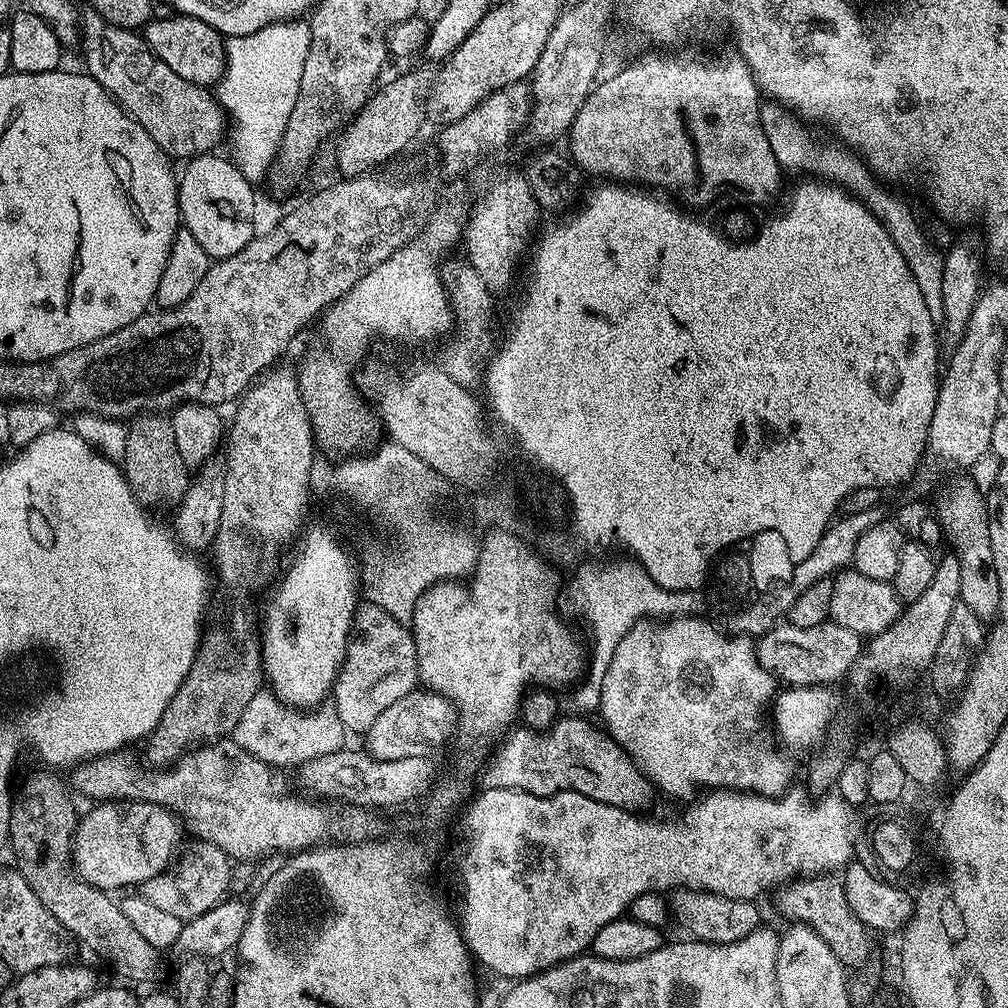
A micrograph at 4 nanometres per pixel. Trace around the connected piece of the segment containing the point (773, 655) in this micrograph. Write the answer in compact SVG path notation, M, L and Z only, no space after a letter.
M781 622L771 628L765 636L755 641L756 657L765 668L771 670L788 686L805 684L833 685L836 681L849 675L850 669L860 657L862 640L846 630L846 626L838 626L831 622L814 626L794 626Z

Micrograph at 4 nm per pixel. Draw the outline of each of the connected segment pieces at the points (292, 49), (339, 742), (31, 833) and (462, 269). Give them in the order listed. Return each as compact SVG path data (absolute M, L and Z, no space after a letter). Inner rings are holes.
M304 18L279 20L254 34L227 37L224 52L228 61L224 63L224 77L215 85L214 95L231 121L231 159L247 180L259 182L273 167L290 110L294 110L298 98L302 66L306 66L309 50L310 26Z
M268 690L258 691L254 698L250 698L246 710L242 710L242 718L238 718L238 726L231 734L231 739L242 746L246 754L254 754L254 758L277 770L291 769L310 758L322 758L322 754L334 754L339 748L345 747L344 737L346 731L332 706L299 712L283 704Z
M48 771L48 772L32 772L32 773L29 774L28 777L25 778L24 781L21 782L21 784L20 784L20 781L19 781L18 791L15 793L14 799L12 801L12 813L10 814L10 830L8 831L8 844L10 845L10 849L12 848L13 858L16 859L16 860L13 860L14 861L14 866L22 874L22 878L26 878L26 882L30 882L30 890L34 890L34 894L38 894L38 902L42 902L42 906L46 906L46 910L50 910L50 914L54 914L54 918L57 920L57 922L64 929L66 929L68 931L69 936L75 938L77 941L79 941L79 943L80 943L80 940L81 940L81 942L84 943L85 946L88 947L89 950L92 951L94 955L101 956L101 958L104 959L105 962L108 963L109 966L112 967L113 970L116 971L118 975L125 976L126 979L133 980L133 982L136 983L136 984L152 984L164 972L163 966L160 965L160 956L162 956L161 949L155 948L154 946L150 946L150 942L146 942L146 938L142 938L142 934L138 934L138 930L134 930L134 925L132 925L131 922L129 922L127 920L126 914L122 914L122 910L120 909L119 903L117 903L117 901L115 899L112 901L111 898L108 897L108 896L111 896L111 895L109 895L109 893L107 891L105 891L105 889L95 888L92 884L87 884L86 881L83 880L83 878L81 878L81 876L76 875L76 869L73 868L73 866L72 866L72 845L73 845L73 843L75 841L75 838L76 838L76 826L77 826L77 823L78 823L78 811L76 812L75 806L72 805L71 798L68 797L69 789L66 787L66 784L65 784L66 789L64 789L63 782L58 780L56 777L51 776L51 774L54 775L51 771Z
M445 259L440 269L441 280L448 292L457 330L454 336L445 341L446 346L437 350L434 358L445 375L464 388L474 390L483 383L484 369L498 342L498 324L496 328L494 320L495 295L467 259L452 259ZM459 328L462 330L459 331Z

